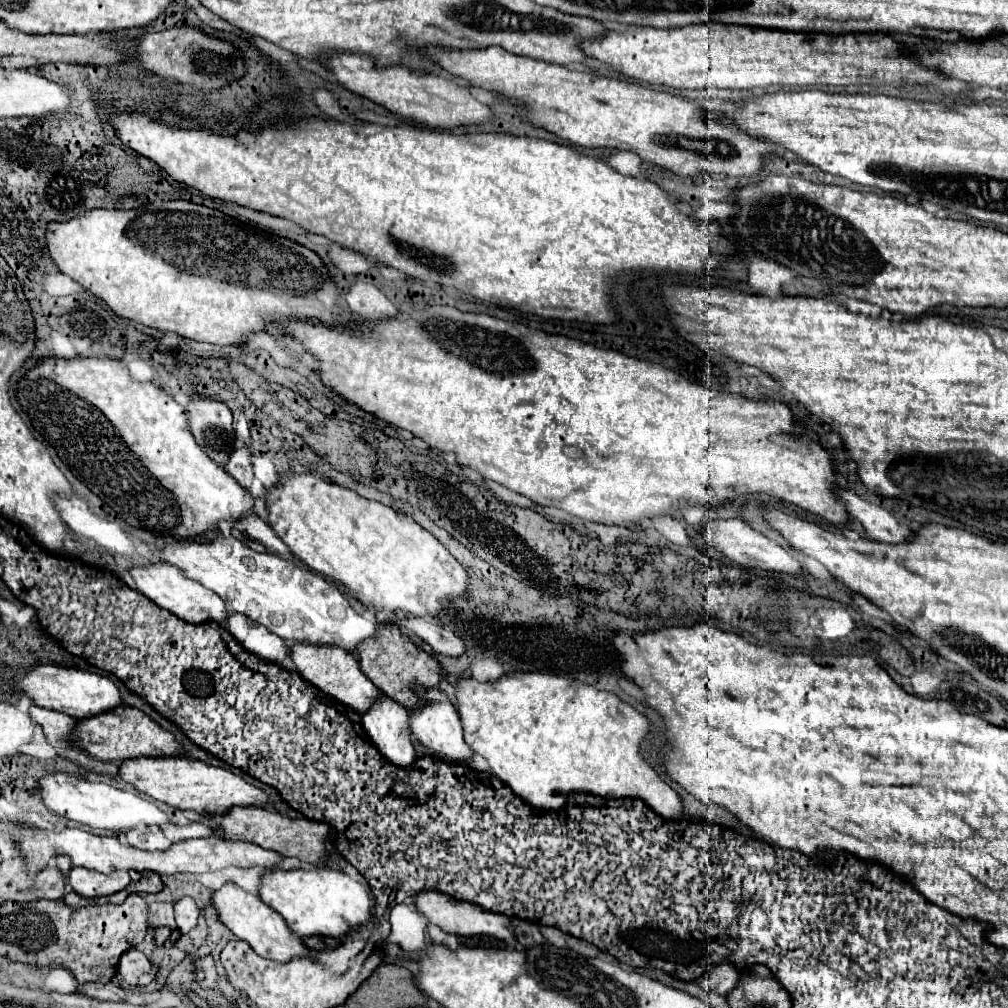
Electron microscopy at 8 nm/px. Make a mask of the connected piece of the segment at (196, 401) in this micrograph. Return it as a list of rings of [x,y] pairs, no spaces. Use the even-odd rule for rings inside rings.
[[[193,396],[189,404],[189,426],[211,460],[225,466],[229,454],[233,454],[233,416],[231,410],[201,396]]]

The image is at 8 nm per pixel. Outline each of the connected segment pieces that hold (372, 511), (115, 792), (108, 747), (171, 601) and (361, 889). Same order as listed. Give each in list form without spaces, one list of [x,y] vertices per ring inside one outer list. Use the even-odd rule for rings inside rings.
[[[291,472],[281,478],[281,484],[269,492],[269,522],[277,536],[289,546],[289,550],[303,560],[311,570],[341,580],[345,588],[355,594],[357,602],[365,608],[375,608],[379,624],[399,624],[397,610],[403,614],[437,620],[443,612],[441,598],[467,598],[469,576],[465,568],[449,554],[449,550],[425,528],[421,528],[411,516],[397,512],[375,500],[367,500],[357,492],[325,482],[309,472]]]
[[[47,774],[41,780],[41,796],[43,802],[49,810],[53,810],[59,816],[67,816],[69,820],[81,822],[85,826],[91,828],[101,828],[101,830],[111,830],[115,834],[125,832],[129,828],[135,826],[149,826],[149,824],[157,824],[157,826],[165,826],[171,824],[171,820],[167,818],[167,814],[163,810],[159,810],[153,802],[129,792],[129,790],[121,790],[109,784],[101,784],[101,782],[89,782],[83,778],[75,778],[69,774]]]
[[[119,706],[117,710],[109,714],[99,714],[95,718],[79,720],[77,724],[77,742],[87,750],[87,754],[93,754],[93,758],[99,760],[113,760],[113,762],[123,762],[129,758],[139,758],[139,756],[183,756],[183,746],[177,742],[177,738],[161,728],[157,722],[153,722],[147,714],[143,714],[137,708],[131,706]]]
[[[153,564],[147,568],[133,568],[131,578],[135,580],[135,588],[139,588],[139,592],[143,596],[147,596],[157,606],[169,610],[177,618],[183,618],[185,622],[191,622],[191,624],[201,624],[201,622],[223,624],[223,622],[227,622],[229,612],[225,608],[225,602],[215,592],[201,586],[197,580],[185,578],[185,574],[181,574],[181,570],[177,570],[171,564]]]
[[[317,868],[317,870],[269,870],[263,874],[263,886],[259,890],[261,900],[277,910],[287,926],[299,934],[307,936],[327,936],[343,938],[351,928],[369,924],[373,918],[373,902],[367,888],[341,870]]]

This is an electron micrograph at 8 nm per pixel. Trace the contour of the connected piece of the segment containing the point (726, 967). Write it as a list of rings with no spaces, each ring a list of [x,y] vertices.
[[[717,964],[709,970],[709,974],[705,974],[699,982],[705,990],[711,990],[719,996],[727,996],[729,992],[733,992],[739,984],[741,984],[741,976],[737,970],[733,970],[731,964]]]

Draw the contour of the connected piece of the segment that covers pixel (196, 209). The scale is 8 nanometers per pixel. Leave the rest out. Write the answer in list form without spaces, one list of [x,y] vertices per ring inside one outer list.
[[[167,200],[167,202],[155,202],[155,204],[147,204],[143,208],[137,210],[89,210],[83,216],[77,216],[69,222],[51,222],[47,228],[47,248],[49,254],[53,258],[53,262],[57,264],[57,268],[71,276],[75,282],[79,282],[83,288],[91,290],[93,294],[97,294],[99,298],[103,298],[111,310],[121,316],[121,318],[129,318],[135,322],[141,322],[145,326],[157,328],[157,330],[165,330],[165,332],[175,332],[183,338],[191,338],[197,342],[211,342],[217,346],[241,346],[247,342],[247,338],[251,334],[259,334],[265,332],[269,324],[277,322],[277,320],[313,320],[313,322],[321,322],[325,326],[337,326],[337,298],[339,298],[339,288],[333,280],[333,276],[329,274],[329,268],[323,264],[323,260],[319,258],[319,254],[315,254],[313,250],[309,250],[303,244],[297,244],[289,238],[281,238],[275,236],[271,232],[259,230],[251,224],[245,224],[241,220],[235,220],[219,210],[207,208],[207,206],[199,206],[187,200]]]

